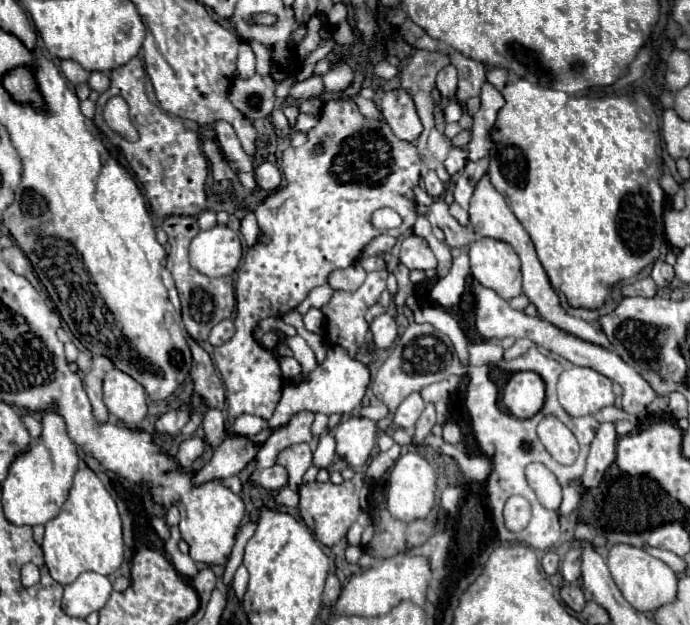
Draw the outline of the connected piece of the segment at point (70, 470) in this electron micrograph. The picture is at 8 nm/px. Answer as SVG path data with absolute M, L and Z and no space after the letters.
M52 406L42 416L42 436L30 446L28 452L20 454L12 462L8 478L2 482L2 508L4 508L4 516L8 518L8 522L12 522L14 526L38 526L38 524L46 524L48 520L56 518L56 514L60 512L60 506L68 498L76 470L78 470L78 448L66 434L64 418L58 416Z

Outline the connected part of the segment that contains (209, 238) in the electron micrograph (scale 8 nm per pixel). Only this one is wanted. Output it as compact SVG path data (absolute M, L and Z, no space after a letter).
M214 226L200 232L190 244L190 262L194 270L206 276L232 274L242 258L242 244L234 230L228 226Z

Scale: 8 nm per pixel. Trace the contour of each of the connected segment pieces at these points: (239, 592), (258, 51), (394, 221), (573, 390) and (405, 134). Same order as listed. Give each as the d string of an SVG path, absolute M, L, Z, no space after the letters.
M244 564L238 566L236 574L234 574L234 582L232 582L232 588L236 592L236 596L242 600L244 592L246 592L246 586L248 586L248 570L244 568Z
M250 42L250 48L252 48L252 52L256 54L256 72L258 72L258 74L270 74L270 70L272 70L272 60L270 60L268 50L266 50L262 44L256 44L256 42Z
M380 208L380 210L376 210L374 216L372 216L372 224L374 224L376 228L388 230L388 228L398 228L398 226L402 224L402 218L400 218L394 210L390 210L390 208Z
M570 366L560 374L558 400L566 414L586 416L614 404L612 382L592 368Z
M404 88L388 90L382 96L380 112L388 126L392 128L392 132L396 134L396 138L416 142L418 136L422 134L422 122L416 114L416 106Z

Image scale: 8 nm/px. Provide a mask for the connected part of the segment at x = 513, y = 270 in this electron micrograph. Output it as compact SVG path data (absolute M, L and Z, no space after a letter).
M478 238L470 244L472 276L504 300L522 294L520 258L514 248L494 238Z

